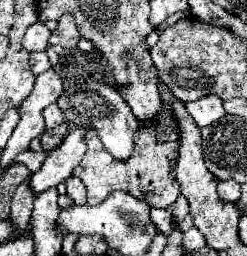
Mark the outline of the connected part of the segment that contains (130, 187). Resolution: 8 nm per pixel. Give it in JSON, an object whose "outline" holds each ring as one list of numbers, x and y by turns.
{"outline":[[163,104,161,120,153,122,151,126,141,126,135,150,127,162,115,160,97,138,97,132,89,128,87,134,87,152,81,160,81,164,73,170,73,176,81,178,87,188,87,204,97,206,101,204,109,192,123,190,139,200,143,200,149,208,166,209,177,196,181,196,177,182,169,182,169,162,177,158,177,126,173,122,173,116,169,112,169,106]]}

